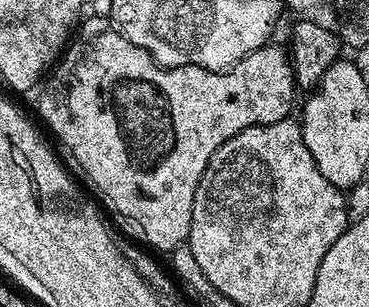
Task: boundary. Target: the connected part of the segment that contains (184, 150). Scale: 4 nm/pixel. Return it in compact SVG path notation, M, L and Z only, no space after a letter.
M90 16L90 19L86 23L84 22L77 27L76 33L61 55L60 61L53 67L49 77L45 79L44 85L41 87L42 95L38 98L38 114L46 121L47 128L66 145L67 152L78 161L79 168L86 173L87 180L94 185L95 192L102 197L101 205L103 207L106 205L112 213L119 214L124 221L131 222L142 233L143 240L141 239L141 241L147 247L155 246L158 250L172 252L189 239L192 204L196 200L196 188L204 176L204 168L208 168L208 160L212 160L216 151L228 140L232 140L232 136L244 132L244 128L276 124L280 120L291 117L290 105L294 102L294 90L296 91L291 55L283 47L282 51L280 47L274 46L275 44L267 44L256 52L244 56L244 60L240 60L229 70L205 70L199 66L159 66L157 60L148 51L132 44L132 40L124 37L109 17Z

